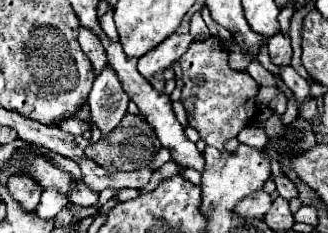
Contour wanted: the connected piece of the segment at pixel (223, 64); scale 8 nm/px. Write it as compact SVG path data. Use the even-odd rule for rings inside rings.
M206 38L206 40L194 40L188 48L188 52L178 60L182 66L182 96L180 102L184 104L190 96L196 98L196 104L192 112L188 114L188 124L198 130L200 138L218 150L222 150L224 142L234 138L242 128L248 126L248 120L258 114L256 106L256 92L258 84L256 80L246 72L234 72L228 66L228 54L218 46L218 38ZM202 74L206 78L206 84L194 86L192 80Z

